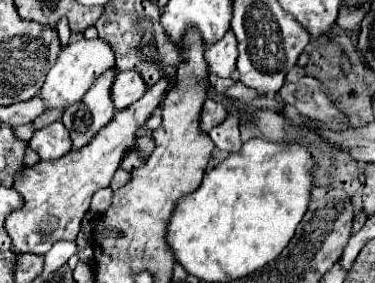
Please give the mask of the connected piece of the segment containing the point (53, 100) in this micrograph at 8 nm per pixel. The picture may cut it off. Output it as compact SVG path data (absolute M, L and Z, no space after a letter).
M81 38L77 42L71 42L65 46L55 62L55 66L49 70L45 84L41 88L41 96L47 102L47 108L67 108L83 98L83 94L89 90L89 86L95 82L95 78L105 72L107 68L115 66L115 54L111 44L107 44L103 38L87 40Z

